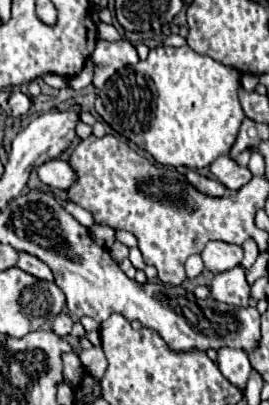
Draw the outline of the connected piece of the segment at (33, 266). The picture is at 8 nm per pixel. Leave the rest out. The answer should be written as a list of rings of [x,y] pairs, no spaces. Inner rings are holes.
[[[19,252],[19,262],[17,262],[17,266],[21,268],[21,270],[25,270],[25,272],[29,272],[29,274],[33,274],[35,278],[41,278],[41,280],[53,280],[53,274],[51,274],[51,270],[39,260],[39,258],[35,258],[35,256],[31,256],[31,254],[27,254],[27,252]]]

